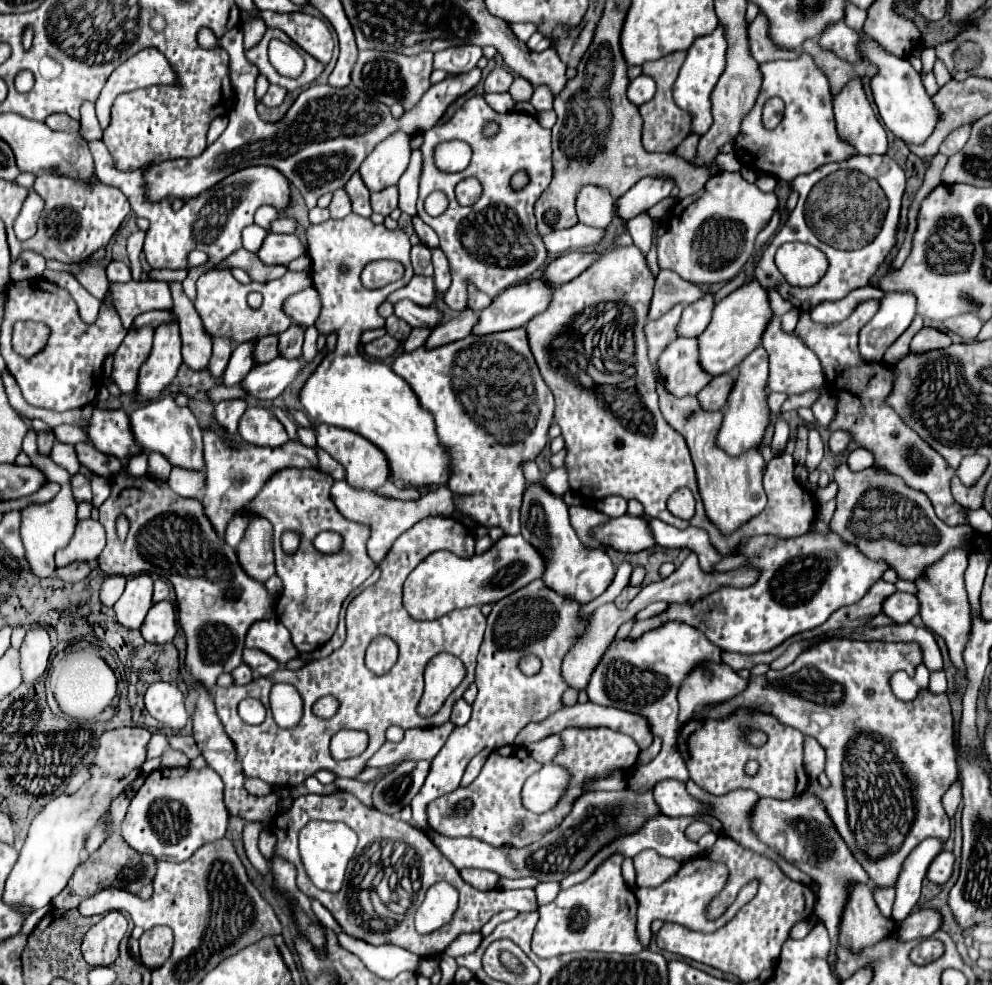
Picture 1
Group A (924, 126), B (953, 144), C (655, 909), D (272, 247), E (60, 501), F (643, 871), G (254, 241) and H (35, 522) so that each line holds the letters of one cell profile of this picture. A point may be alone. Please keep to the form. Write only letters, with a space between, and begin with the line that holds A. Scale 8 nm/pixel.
A
B
C
D
E H
F
G

